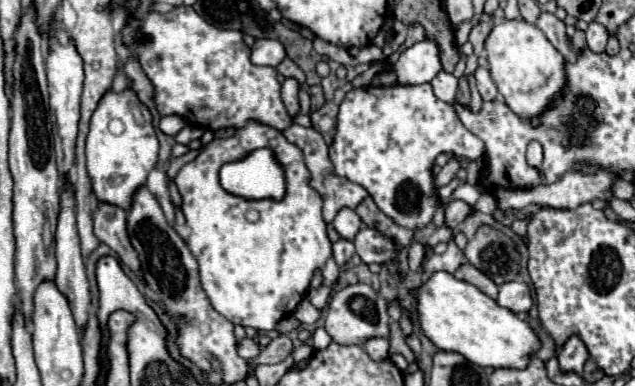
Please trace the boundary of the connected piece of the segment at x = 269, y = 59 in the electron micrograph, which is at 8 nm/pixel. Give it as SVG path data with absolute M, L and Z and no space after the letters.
M258 39L258 41L252 45L250 61L252 61L254 65L276 67L284 57L286 57L286 51L284 51L284 47L282 47L280 41L274 41L274 39Z

